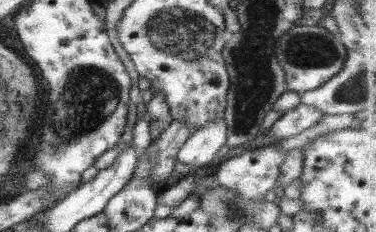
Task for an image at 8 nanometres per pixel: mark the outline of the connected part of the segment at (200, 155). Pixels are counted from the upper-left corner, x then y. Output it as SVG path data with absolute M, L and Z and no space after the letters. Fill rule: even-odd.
M212 120L206 126L196 129L178 150L176 159L196 170L208 165L226 143L224 120Z

